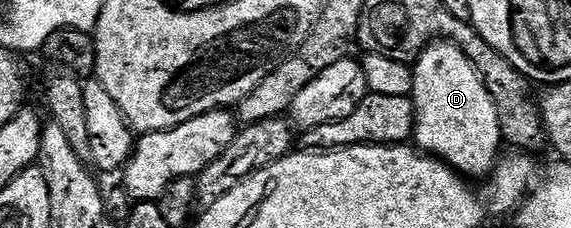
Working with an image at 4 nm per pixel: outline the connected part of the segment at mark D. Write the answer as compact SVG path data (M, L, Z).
M436 42L414 61L413 71L414 143L464 177L490 177L500 159L499 144L504 143L504 138L497 106L471 59L456 44Z

